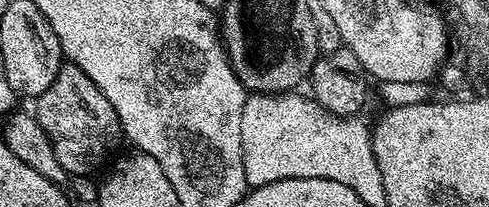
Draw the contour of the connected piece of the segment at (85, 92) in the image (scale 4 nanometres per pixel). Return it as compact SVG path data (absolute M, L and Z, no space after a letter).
M66 62L47 90L35 99L35 114L59 157L59 165L70 176L92 176L96 167L110 162L113 150L123 143L121 122L103 89L74 63Z

